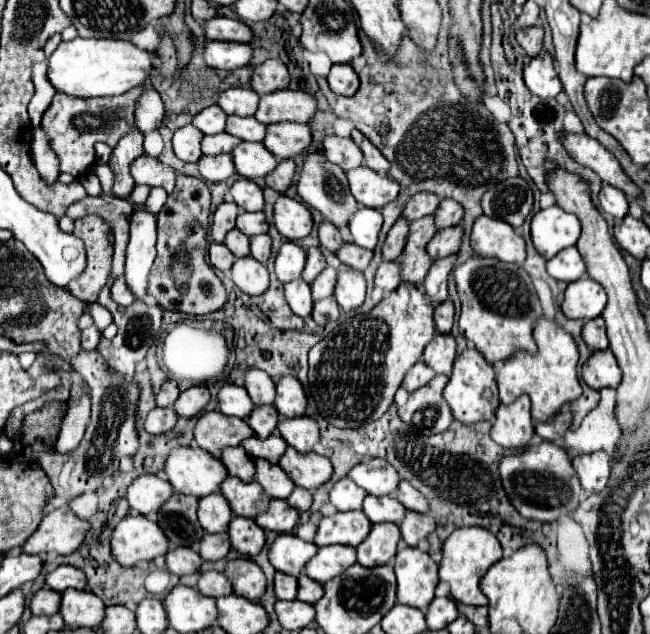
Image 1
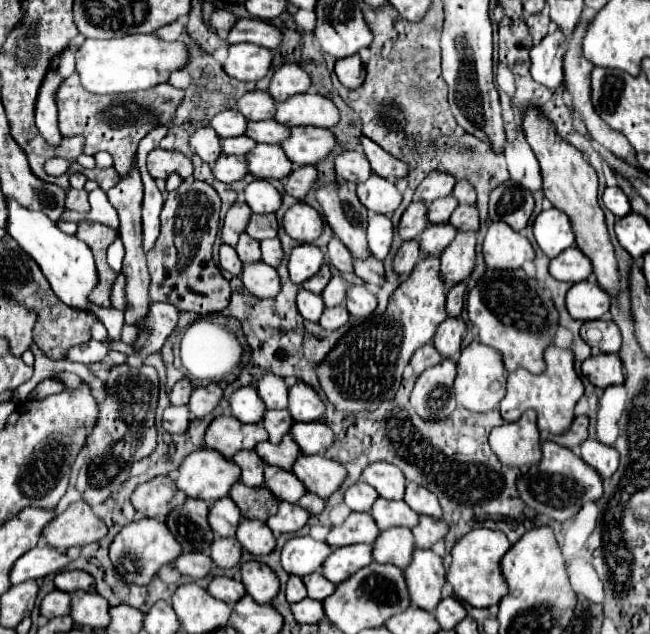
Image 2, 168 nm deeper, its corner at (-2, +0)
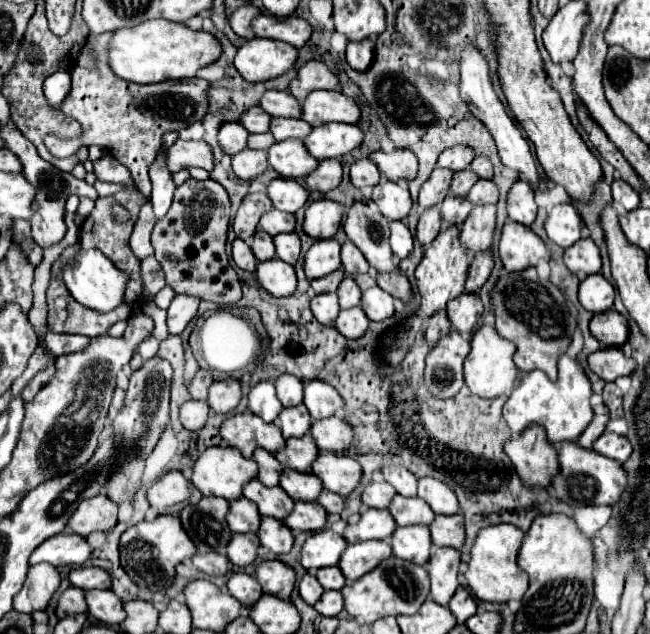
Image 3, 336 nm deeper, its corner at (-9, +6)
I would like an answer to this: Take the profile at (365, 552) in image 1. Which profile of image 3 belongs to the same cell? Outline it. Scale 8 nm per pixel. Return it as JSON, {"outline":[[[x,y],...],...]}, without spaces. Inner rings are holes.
{"outline":[[[404,526],[396,528],[392,538],[392,554],[396,558],[424,566],[430,558],[430,530],[428,526]]]}

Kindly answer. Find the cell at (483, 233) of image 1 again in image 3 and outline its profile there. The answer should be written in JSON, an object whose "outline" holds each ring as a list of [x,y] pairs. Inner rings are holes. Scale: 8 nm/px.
{"outline":[[[506,220],[500,236],[500,260],[508,272],[518,272],[536,266],[538,260],[548,260],[550,252],[544,242],[524,224]]]}

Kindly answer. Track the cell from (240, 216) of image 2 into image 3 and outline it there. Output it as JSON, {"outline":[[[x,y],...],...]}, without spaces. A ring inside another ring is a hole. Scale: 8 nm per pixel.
{"outline":[[[264,192],[248,194],[242,200],[242,204],[240,204],[240,208],[238,208],[236,216],[234,216],[232,228],[234,228],[236,236],[242,238],[242,240],[248,240],[254,234],[260,216],[264,212],[268,212],[268,210],[272,210],[272,204],[270,204],[270,198]]]}

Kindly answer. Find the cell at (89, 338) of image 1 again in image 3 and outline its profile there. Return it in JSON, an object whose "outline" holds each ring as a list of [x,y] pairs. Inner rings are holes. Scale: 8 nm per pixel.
{"outline":[[[46,332],[44,338],[48,350],[54,356],[61,356],[63,354],[80,352],[82,348],[88,348],[90,340],[88,336],[74,336],[74,334],[54,334],[54,332]]]}

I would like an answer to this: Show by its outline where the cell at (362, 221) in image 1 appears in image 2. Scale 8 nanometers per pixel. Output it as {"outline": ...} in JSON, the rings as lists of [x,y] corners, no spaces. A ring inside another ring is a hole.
{"outline":[[[383,214],[369,216],[367,240],[369,240],[369,250],[373,252],[373,256],[379,260],[385,260],[393,242],[393,224],[389,216],[383,216]]]}

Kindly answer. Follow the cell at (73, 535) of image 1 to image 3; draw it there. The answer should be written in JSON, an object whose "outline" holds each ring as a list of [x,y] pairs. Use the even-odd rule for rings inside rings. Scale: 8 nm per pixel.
{"outline":[[[104,494],[86,498],[78,504],[76,512],[68,520],[68,528],[86,538],[90,532],[108,532],[116,526],[116,504],[110,502]]]}

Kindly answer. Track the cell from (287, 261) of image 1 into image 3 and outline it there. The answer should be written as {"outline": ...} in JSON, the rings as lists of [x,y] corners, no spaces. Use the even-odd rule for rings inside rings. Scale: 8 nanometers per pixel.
{"outline":[[[316,240],[304,256],[304,272],[308,280],[326,276],[340,268],[340,244],[332,240]]]}

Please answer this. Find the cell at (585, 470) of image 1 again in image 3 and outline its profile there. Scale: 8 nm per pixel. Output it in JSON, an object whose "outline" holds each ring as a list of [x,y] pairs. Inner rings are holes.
{"outline":[[[604,432],[592,446],[598,454],[606,456],[606,458],[612,458],[616,462],[626,462],[628,456],[632,454],[632,446],[630,442],[626,440],[626,436],[618,436],[618,434],[612,434],[612,432]]]}

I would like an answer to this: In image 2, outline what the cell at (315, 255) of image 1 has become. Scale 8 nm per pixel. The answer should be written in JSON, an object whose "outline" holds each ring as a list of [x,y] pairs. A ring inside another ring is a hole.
{"outline":[[[323,266],[313,278],[309,278],[307,282],[303,282],[301,286],[303,286],[305,290],[313,292],[313,294],[321,294],[321,292],[325,290],[325,286],[327,286],[329,280],[331,280],[331,270],[329,270],[329,266]]]}

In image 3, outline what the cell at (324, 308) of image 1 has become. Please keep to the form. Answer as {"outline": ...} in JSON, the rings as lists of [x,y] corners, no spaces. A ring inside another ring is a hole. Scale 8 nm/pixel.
{"outline":[[[356,306],[356,308],[340,310],[334,326],[338,328],[338,332],[340,332],[342,336],[348,336],[348,338],[352,340],[352,338],[358,338],[358,336],[362,336],[362,334],[366,332],[368,322],[370,322],[370,320],[366,318],[364,310],[362,310],[360,306]]]}

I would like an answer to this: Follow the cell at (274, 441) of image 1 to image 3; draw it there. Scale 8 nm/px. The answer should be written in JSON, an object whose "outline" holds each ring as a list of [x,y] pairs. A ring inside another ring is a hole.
{"outline":[[[310,434],[302,438],[288,438],[286,446],[278,452],[274,452],[276,460],[284,468],[294,468],[300,472],[308,472],[310,464],[314,462],[314,456],[318,454],[318,448],[314,444],[314,438]]]}

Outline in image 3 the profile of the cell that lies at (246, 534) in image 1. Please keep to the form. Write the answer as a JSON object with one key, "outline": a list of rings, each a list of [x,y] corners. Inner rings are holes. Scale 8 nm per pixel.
{"outline":[[[262,516],[262,522],[260,522],[260,528],[258,528],[256,536],[258,536],[260,544],[264,548],[272,550],[274,554],[290,552],[292,542],[294,542],[294,536],[292,536],[290,528],[286,528],[284,522],[268,518],[268,516]]]}

